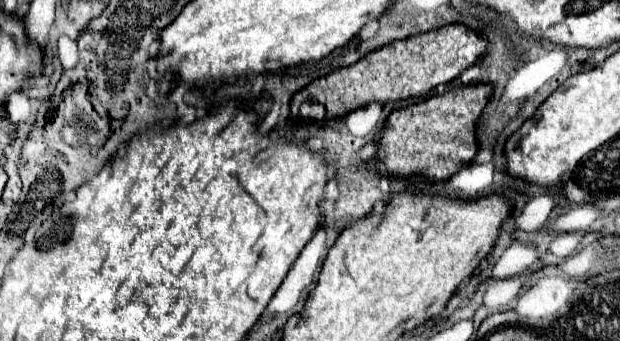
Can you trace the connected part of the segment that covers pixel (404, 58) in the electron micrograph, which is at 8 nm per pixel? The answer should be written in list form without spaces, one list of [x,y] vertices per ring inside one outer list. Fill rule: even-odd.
[[[448,25],[438,31],[414,35],[404,41],[394,41],[364,55],[354,65],[332,71],[330,75],[324,75],[298,91],[290,101],[290,121],[294,121],[294,113],[298,113],[300,105],[308,101],[324,105],[326,117],[322,125],[326,125],[330,119],[342,119],[348,113],[370,103],[386,105],[392,101],[422,97],[434,87],[454,81],[464,69],[468,69],[476,61],[476,57],[484,53],[484,49],[486,43],[464,25]]]

